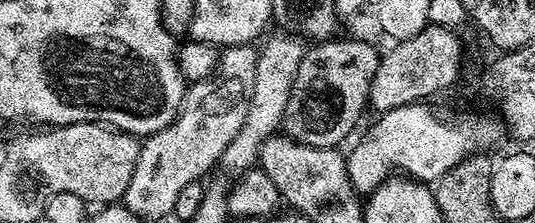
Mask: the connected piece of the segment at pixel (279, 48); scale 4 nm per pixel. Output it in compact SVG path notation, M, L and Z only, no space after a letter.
M282 35L286 36L274 36L266 45L258 48L256 82L252 85L252 102L248 102L248 115L244 118L244 126L240 126L240 134L228 142L228 148L224 150L220 161L220 168L226 172L241 174L255 167L262 144L282 127L284 109L288 107L288 94L292 94L292 82L307 50L307 45L297 35Z

